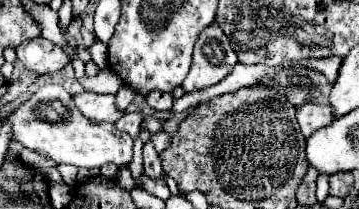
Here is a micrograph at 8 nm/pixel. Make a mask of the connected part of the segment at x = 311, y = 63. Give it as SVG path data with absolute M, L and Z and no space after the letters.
M329 57L329 59L303 59L301 65L303 67L309 67L309 69L315 69L315 71L321 71L331 83L337 79L337 71L339 71L339 65L341 65L341 57Z

